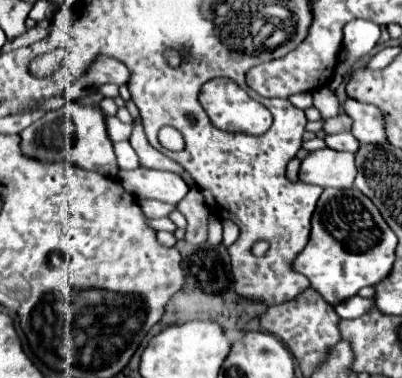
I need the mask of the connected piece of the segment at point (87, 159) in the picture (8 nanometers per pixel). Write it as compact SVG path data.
M68 101L62 109L48 111L42 119L38 119L36 123L32 123L20 133L22 151L34 159L42 159L48 163L72 159L82 169L98 171L106 177L116 177L118 163L116 163L112 142L130 139L134 123L140 116L139 110L134 110L134 112L136 112L136 119L131 124L125 124L117 120L116 116L106 116L98 105L94 107L94 105L80 105L80 103Z

